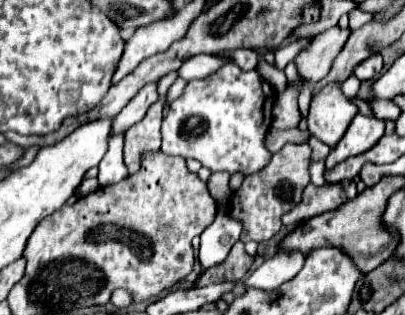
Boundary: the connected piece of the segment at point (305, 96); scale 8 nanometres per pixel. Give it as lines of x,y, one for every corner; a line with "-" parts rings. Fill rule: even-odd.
303,80
303,85
301,86
301,91
298,97
298,106
302,114
302,120
298,128
301,129
302,131
306,131
308,129
307,128
307,115
308,115
308,109
309,109
311,97
312,95
309,90
308,83

